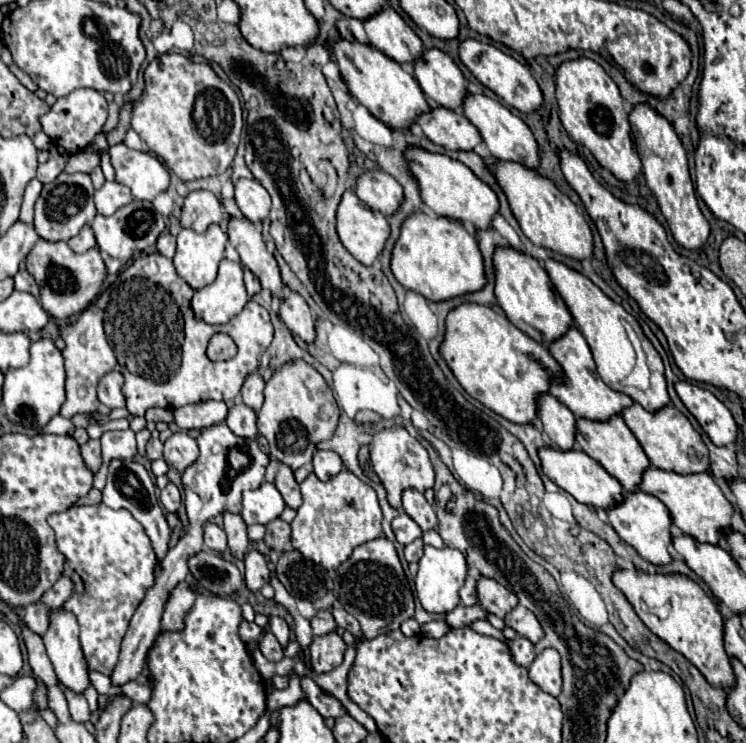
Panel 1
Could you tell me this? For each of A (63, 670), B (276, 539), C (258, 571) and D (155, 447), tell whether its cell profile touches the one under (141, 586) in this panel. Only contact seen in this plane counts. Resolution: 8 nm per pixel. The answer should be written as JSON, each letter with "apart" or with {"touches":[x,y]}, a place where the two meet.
{"A":{"touches":[78,636]},"B":"apart","C":"apart","D":"apart"}

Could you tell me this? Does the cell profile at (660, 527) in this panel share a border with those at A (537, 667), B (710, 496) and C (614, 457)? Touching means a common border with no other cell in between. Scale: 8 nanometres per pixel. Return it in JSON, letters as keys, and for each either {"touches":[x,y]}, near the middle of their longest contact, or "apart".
{"A":"apart","B":{"touches":[659,501]},"C":{"touches":[630,490]}}

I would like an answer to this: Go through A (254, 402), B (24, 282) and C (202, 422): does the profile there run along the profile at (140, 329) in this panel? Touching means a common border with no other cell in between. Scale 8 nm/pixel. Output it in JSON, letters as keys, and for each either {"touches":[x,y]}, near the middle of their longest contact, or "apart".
{"A":{"touches":[243,383]},"B":"apart","C":{"touches":[203,401]}}

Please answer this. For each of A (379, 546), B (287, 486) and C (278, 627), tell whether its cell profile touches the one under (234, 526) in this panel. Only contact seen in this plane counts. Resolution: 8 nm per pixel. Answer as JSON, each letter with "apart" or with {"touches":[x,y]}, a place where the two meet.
{"A":"apart","B":"apart","C":"apart"}

